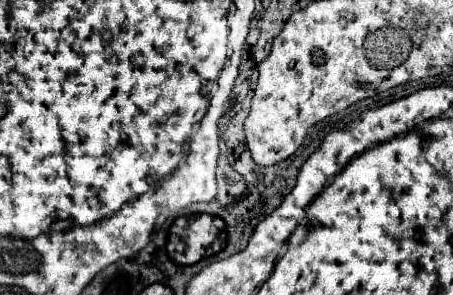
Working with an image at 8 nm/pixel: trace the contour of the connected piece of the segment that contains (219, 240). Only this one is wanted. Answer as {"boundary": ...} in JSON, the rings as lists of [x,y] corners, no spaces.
{"boundary":[[[187,215],[175,219],[167,237],[167,255],[179,265],[193,265],[219,253],[227,243],[225,221],[215,215]]]}

